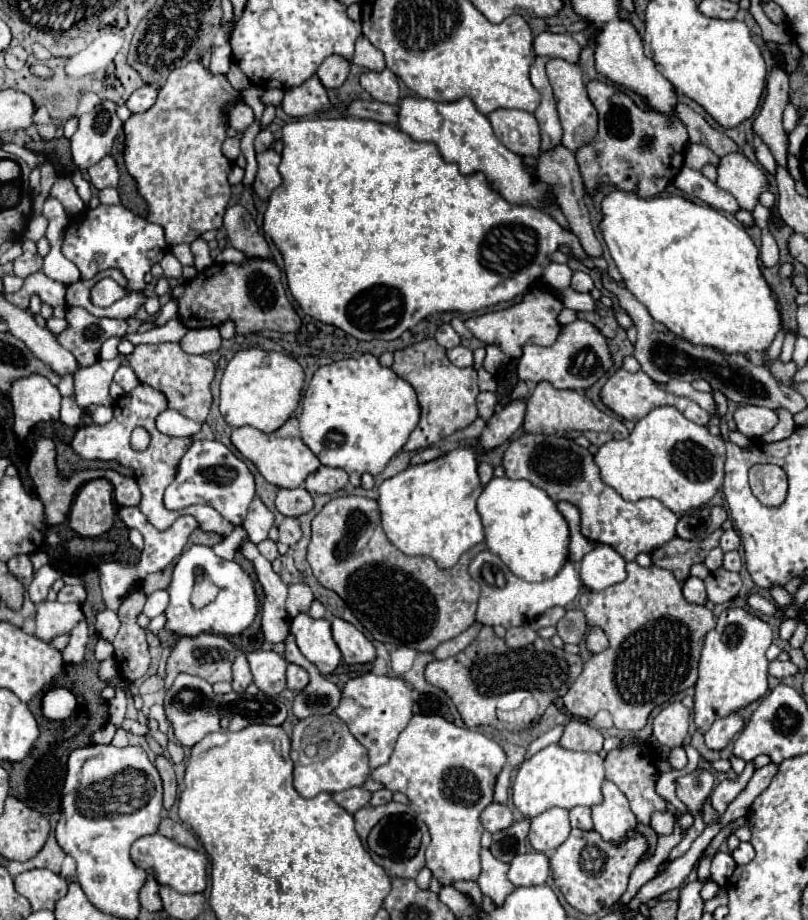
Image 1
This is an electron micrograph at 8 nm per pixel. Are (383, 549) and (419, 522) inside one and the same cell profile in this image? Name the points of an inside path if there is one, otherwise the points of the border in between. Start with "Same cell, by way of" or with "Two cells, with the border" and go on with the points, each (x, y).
Two cells, with the border (376, 500), (379, 505), (382, 527), (387, 538), (403, 554), (428, 556), (435, 560), (439, 568), (452, 568), (467, 550), (485, 542)

